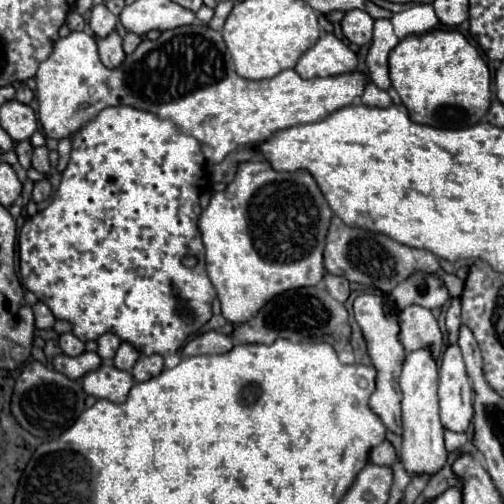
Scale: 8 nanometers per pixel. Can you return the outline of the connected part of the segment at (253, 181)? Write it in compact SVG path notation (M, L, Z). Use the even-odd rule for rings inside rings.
M243 161L237 167L235 179L227 185L225 191L221 193L213 193L209 207L201 213L199 217L199 231L203 235L203 245L207 251L207 275L213 283L213 287L217 289L217 297L221 301L221 313L223 317L231 323L247 323L249 319L253 319L253 315L257 315L257 311L261 311L261 307L265 307L265 303L269 303L269 299L277 297L281 291L289 291L289 289L299 289L299 287L309 287L309 285L317 285L323 277L325 277L325 267L323 267L323 249L325 249L325 235L331 223L333 211L327 205L325 197L321 195L317 183L313 181L313 177L307 171L297 171L297 173L279 173L273 171L273 167L267 161Z

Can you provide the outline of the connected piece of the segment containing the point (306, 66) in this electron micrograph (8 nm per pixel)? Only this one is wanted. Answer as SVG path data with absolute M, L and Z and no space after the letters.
M325 33L307 53L297 61L295 71L303 79L329 77L349 73L357 67L357 55L333 33Z

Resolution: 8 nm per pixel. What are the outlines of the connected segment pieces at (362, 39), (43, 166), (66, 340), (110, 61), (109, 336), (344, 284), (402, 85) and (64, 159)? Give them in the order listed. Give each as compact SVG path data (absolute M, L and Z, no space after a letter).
M361 9L347 11L341 21L341 27L343 35L355 45L367 45L373 39L373 19Z
M37 147L33 153L33 167L41 173L49 173L49 149Z
M73 333L61 335L61 337L59 337L59 347L61 347L61 351L63 351L65 355L69 355L69 357L77 357L77 355L81 355L81 353L85 351L85 345L83 345Z
M115 31L105 39L97 39L97 45L99 45L101 63L105 67L113 69L113 67L119 67L125 61L125 53L123 53L123 47L121 47L121 37Z
M105 333L105 335L101 335L99 337L99 349L97 349L97 353L103 357L103 361L105 363L109 363L111 359L113 359L113 355L115 355L115 351L117 351L117 347L121 345L121 339L117 337L117 335L113 335L113 333Z
M327 275L325 277L327 283L327 291L329 295L333 295L333 299L337 299L339 303L345 303L351 289L349 289L349 281L345 277L335 277L335 275Z
M435 29L401 39L389 53L389 75L415 123L441 129L473 127L483 119L492 102L488 65L459 31Z
M61 139L61 141L59 141L57 151L59 151L59 165L57 165L57 171L59 171L59 173L63 173L63 171L65 171L65 167L67 167L67 163L69 163L71 139Z

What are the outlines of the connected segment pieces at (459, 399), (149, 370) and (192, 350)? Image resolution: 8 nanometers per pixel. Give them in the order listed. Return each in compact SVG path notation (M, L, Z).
M455 297L449 303L449 309L445 313L447 319L447 333L449 333L449 347L443 351L441 357L441 371L439 371L439 415L445 429L455 433L465 433L471 419L473 419L473 387L469 383L465 363L461 357L461 351L457 347L457 329L461 325L461 301Z
M161 355L139 357L139 361L133 367L133 377L137 383L143 383L143 381L157 377L161 371L163 371L163 357Z
M207 331L195 339L191 339L185 347L183 347L183 355L205 355L205 353L225 353L231 351L235 347L233 339L229 339L223 333L215 333L215 331Z

